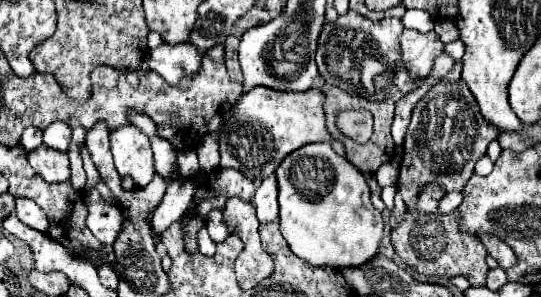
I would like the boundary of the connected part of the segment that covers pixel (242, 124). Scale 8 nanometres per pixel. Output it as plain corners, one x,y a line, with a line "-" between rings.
256,86
250,92
242,94
232,106
230,116
224,120
224,132
218,134
220,168
240,170
258,184
260,180
264,180
264,176
270,176
280,166
286,154
306,144
328,142
340,156
344,156
344,146
338,140
334,140
326,130
322,102
324,94
320,90
292,94

